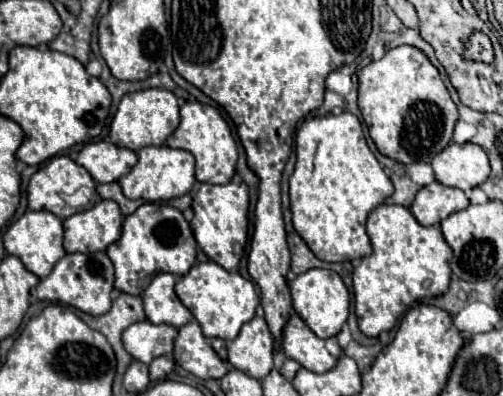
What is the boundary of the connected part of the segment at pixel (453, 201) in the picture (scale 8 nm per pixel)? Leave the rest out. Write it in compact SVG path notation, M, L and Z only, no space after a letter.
M431 182L419 190L411 204L411 212L423 226L437 226L443 218L469 206L469 198L459 188Z

